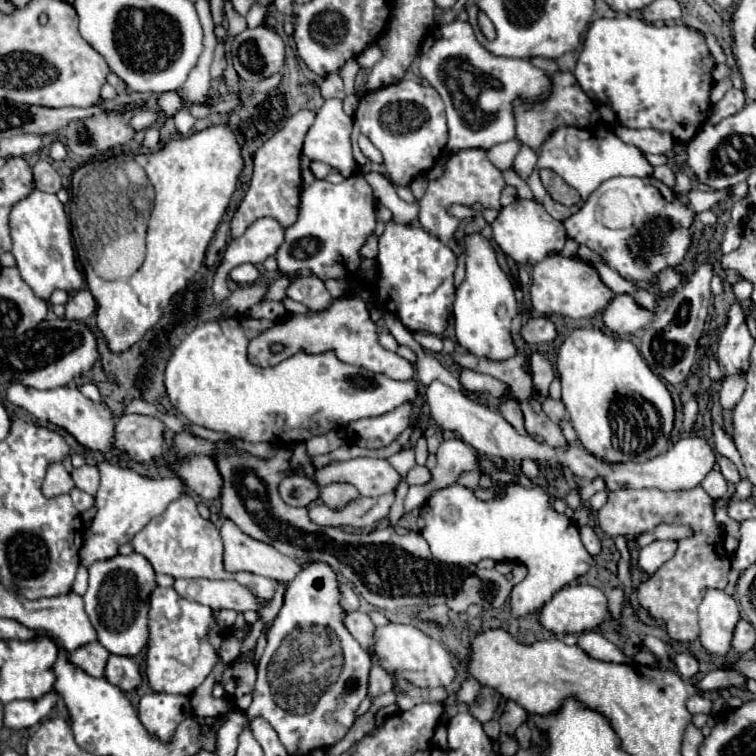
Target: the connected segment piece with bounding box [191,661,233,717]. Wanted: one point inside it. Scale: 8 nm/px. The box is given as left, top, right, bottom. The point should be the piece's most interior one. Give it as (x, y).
(204, 704)

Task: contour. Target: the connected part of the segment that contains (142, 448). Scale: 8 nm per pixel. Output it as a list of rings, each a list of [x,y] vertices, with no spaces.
[[[121,415],[115,425],[115,449],[129,461],[153,465],[163,455],[163,431],[161,419],[145,415]]]

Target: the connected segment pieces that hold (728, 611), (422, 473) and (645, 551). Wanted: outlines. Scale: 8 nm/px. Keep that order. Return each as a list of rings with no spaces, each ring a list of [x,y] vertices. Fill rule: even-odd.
[[[709,589],[703,603],[699,605],[699,639],[705,651],[717,657],[725,657],[731,651],[731,635],[739,619],[741,615],[737,601],[725,591]]]
[[[415,465],[413,469],[407,474],[407,484],[412,485],[425,485],[431,481],[431,473],[427,467],[421,467],[421,465]]]
[[[653,541],[639,551],[639,569],[647,575],[653,575],[665,561],[677,551],[675,541]]]

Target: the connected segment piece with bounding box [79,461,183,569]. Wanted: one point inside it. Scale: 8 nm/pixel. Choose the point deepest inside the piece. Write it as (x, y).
(127, 501)

